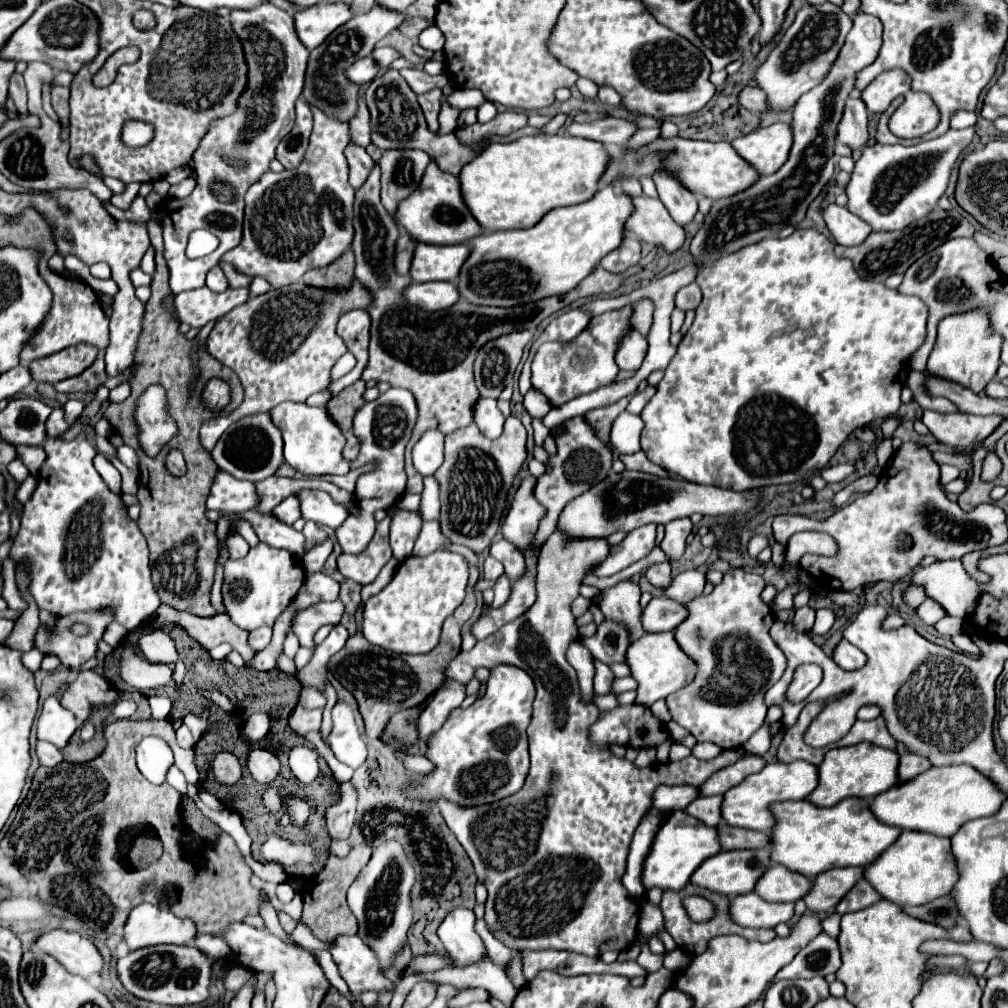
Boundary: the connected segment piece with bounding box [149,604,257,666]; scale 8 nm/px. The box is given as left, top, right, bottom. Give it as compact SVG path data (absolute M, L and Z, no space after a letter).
M161 604L161 608L149 618L149 622L159 630L165 622L169 624L179 624L181 628L185 628L189 632L189 636L193 636L201 646L205 646L207 650L215 648L221 642L229 642L245 660L247 666L251 666L251 658L257 654L257 650L253 650L247 642L249 632L237 628L229 616L225 614L215 614L211 618L201 618L201 616L193 616L189 612L177 612L165 604Z

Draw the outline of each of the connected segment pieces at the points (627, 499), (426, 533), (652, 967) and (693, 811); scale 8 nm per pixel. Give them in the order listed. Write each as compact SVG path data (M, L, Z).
M625 470L621 474L611 472L605 482L593 486L585 496L571 500L559 520L559 528L565 532L577 532L577 536L611 536L615 532L631 532L645 524L667 524L675 518L685 518L691 514L701 516L723 516L747 512L757 504L757 492L733 492L715 486L701 486L687 482L679 476L659 478L647 472Z
M427 522L423 524L423 530L417 538L417 544L413 548L413 554L415 556L425 556L425 554L431 554L435 550L441 550L443 544L447 544L449 540L439 532L439 522Z
M645 942L645 944L641 944L641 954L639 954L637 962L639 962L645 970L655 972L657 968L663 966L663 956L665 956L665 954L653 954L653 952L649 950L649 942Z
M701 796L701 800L695 800L685 812L705 822L707 826L717 826L721 822L721 804L723 796Z

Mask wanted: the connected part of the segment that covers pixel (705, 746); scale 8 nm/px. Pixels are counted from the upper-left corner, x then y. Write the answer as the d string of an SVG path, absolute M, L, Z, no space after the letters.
M697 742L693 748L691 748L691 754L697 756L699 760L711 760L715 756L719 756L723 752L723 748L719 748L717 744L711 744L711 742Z

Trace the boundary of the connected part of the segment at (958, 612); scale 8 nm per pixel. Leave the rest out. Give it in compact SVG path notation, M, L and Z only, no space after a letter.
M939 560L939 562L931 564L931 566L917 568L911 582L925 586L925 594L931 600L935 600L937 604L941 604L949 616L967 618L967 616L973 614L973 610L975 610L977 600L981 598L981 594L991 594L993 590L1005 590L1005 568L993 568L993 572L989 574L989 578L991 580L987 584L977 584L965 572L961 560Z

